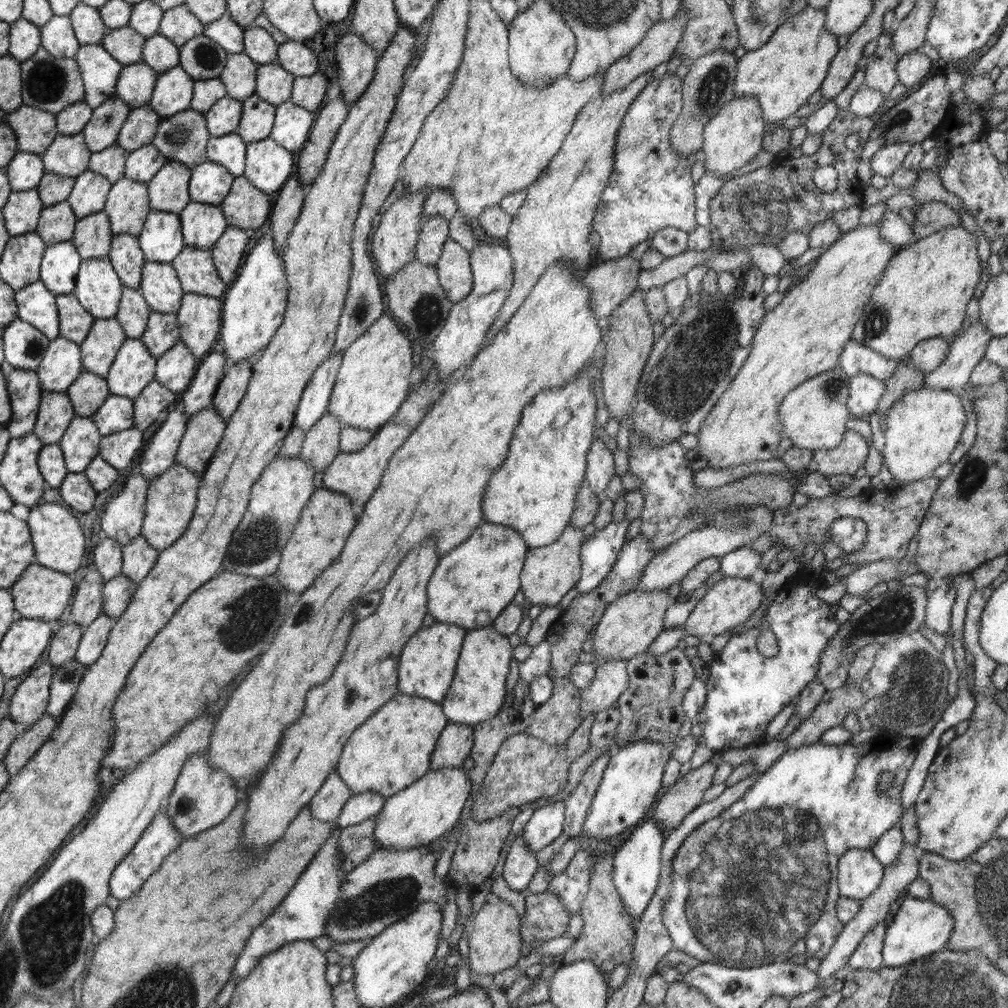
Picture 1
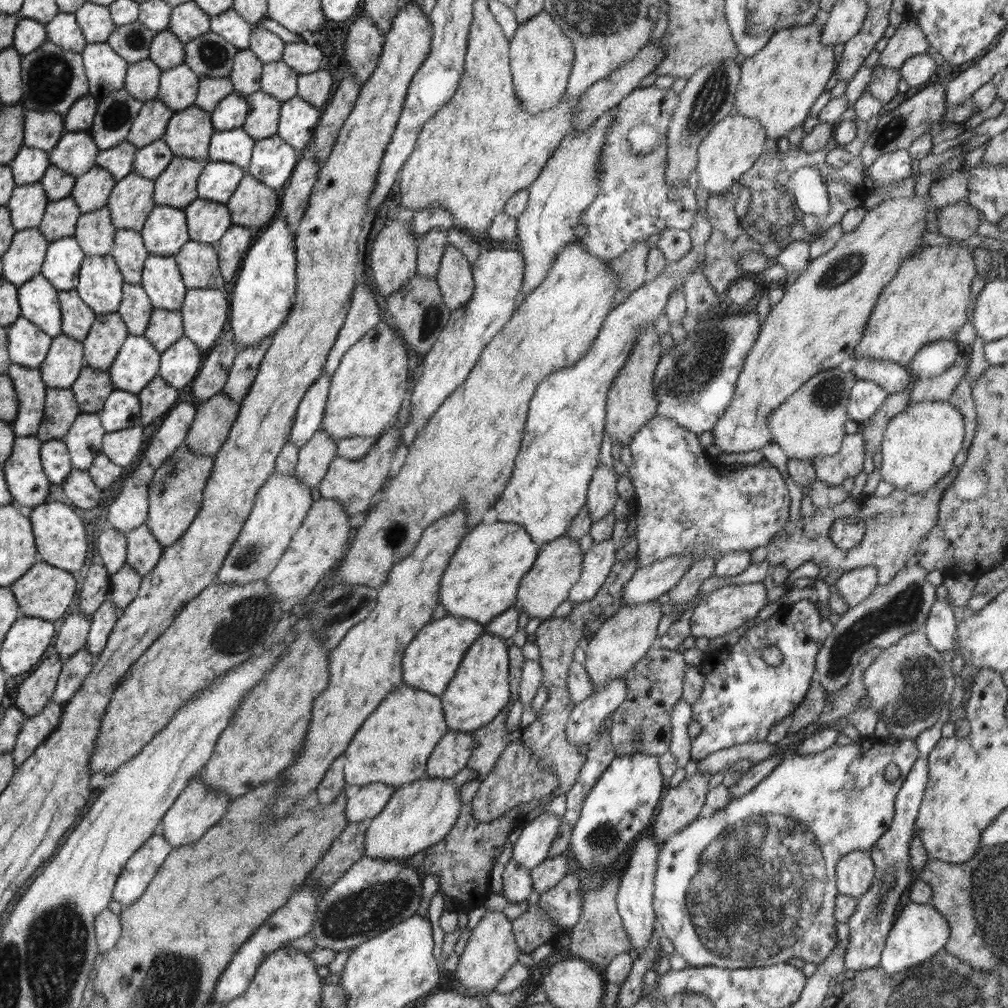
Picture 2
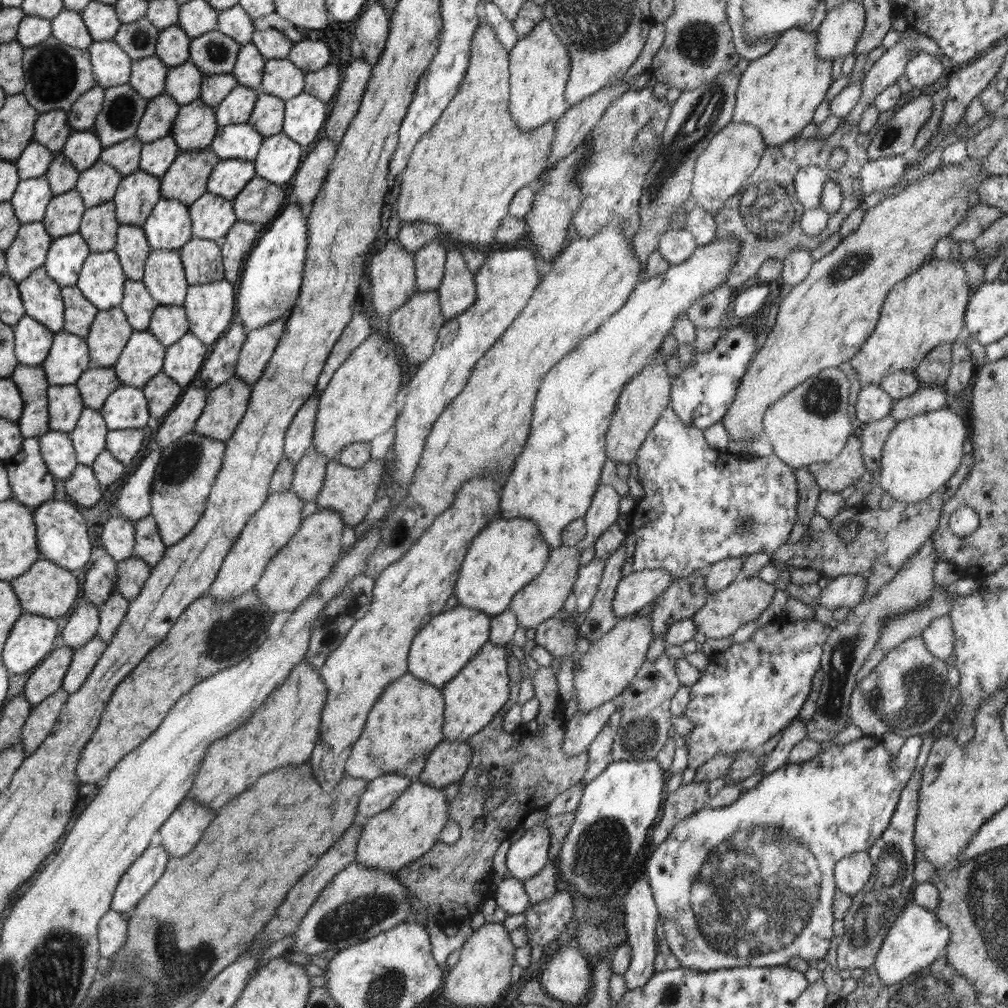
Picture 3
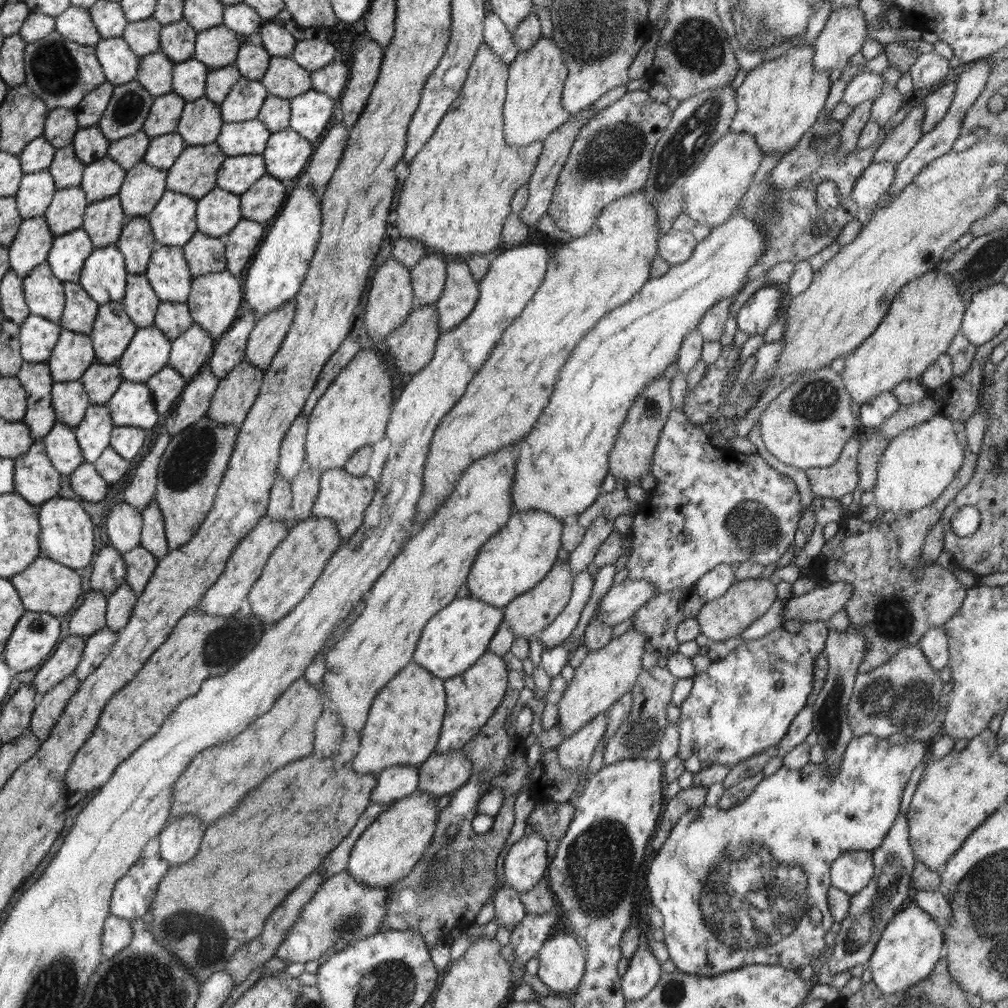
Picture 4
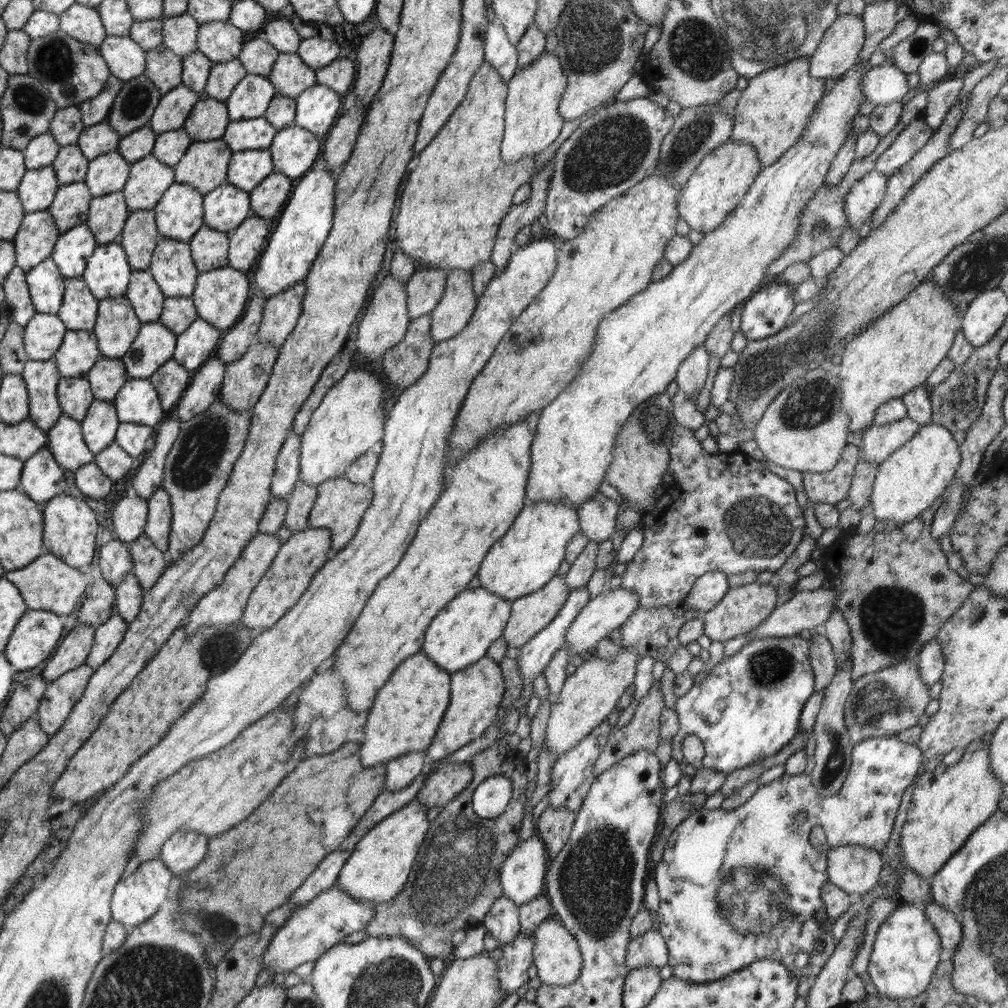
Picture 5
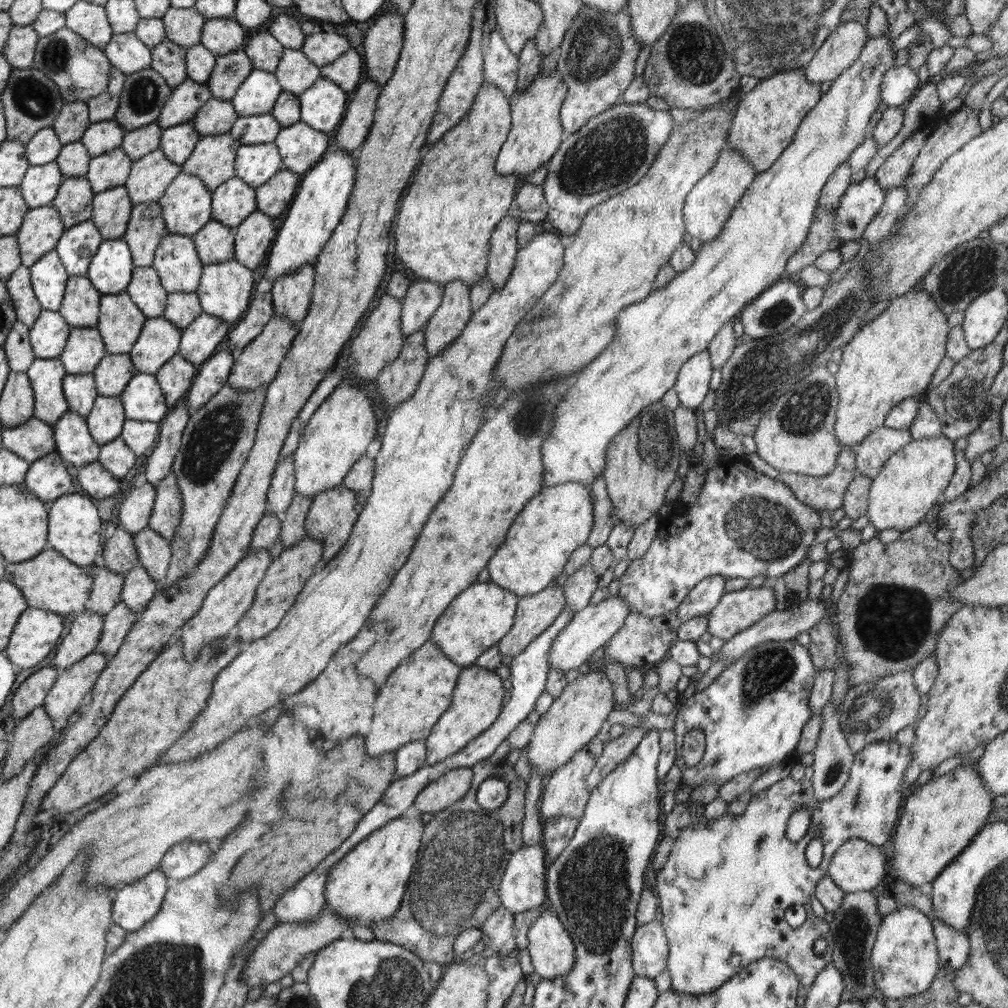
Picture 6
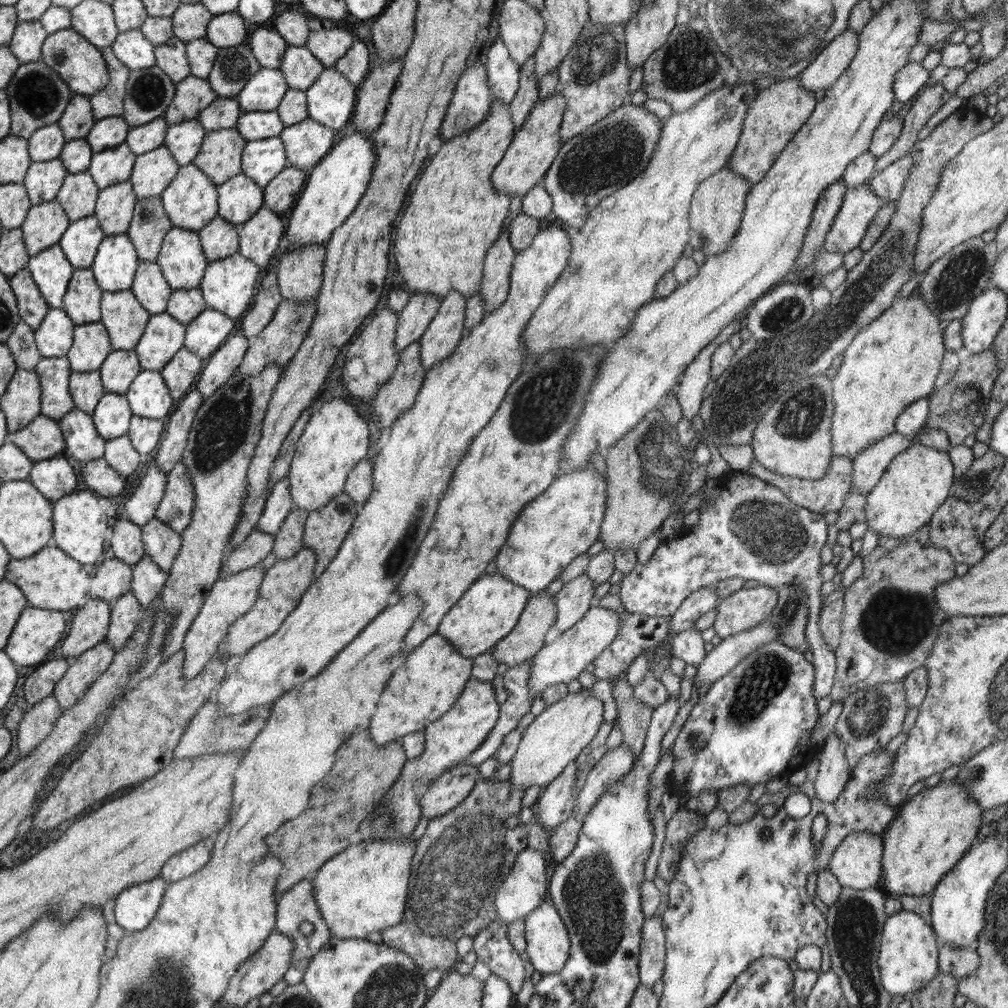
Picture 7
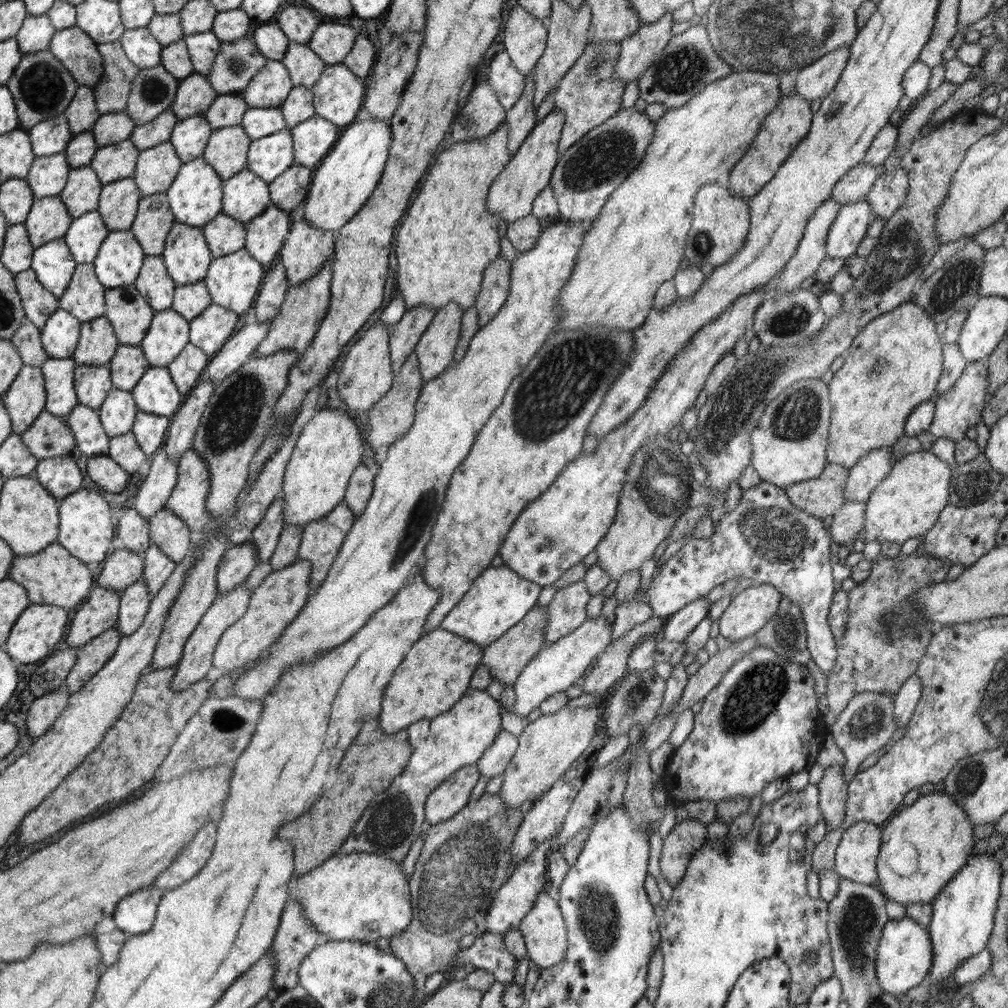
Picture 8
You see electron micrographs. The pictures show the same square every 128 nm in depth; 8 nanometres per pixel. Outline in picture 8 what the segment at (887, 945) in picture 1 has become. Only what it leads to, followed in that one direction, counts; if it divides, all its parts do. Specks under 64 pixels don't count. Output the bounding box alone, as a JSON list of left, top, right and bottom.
[875,918,934,997]

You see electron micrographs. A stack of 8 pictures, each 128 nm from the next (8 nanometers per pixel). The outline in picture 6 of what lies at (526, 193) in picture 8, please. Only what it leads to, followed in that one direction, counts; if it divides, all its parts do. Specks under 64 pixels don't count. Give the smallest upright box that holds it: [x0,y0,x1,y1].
[495,70,567,181]

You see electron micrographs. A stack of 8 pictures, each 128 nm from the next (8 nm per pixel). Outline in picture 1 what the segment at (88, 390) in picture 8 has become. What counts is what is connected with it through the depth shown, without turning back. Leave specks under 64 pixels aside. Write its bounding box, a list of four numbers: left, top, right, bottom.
[33,391,74,445]

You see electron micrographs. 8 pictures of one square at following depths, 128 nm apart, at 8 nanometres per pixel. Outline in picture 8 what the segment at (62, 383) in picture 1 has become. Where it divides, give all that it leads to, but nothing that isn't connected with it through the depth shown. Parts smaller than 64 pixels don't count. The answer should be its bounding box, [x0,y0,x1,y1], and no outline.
[72,315,119,366]

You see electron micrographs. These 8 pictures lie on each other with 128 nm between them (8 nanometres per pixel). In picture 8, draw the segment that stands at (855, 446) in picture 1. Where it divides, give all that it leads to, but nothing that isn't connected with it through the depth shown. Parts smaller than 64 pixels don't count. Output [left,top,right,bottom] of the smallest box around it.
[784,462,847,520]

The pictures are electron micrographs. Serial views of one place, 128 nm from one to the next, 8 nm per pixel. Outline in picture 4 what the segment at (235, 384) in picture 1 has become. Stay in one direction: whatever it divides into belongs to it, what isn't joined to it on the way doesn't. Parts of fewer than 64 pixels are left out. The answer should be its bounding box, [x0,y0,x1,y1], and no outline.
[244,297,296,369]

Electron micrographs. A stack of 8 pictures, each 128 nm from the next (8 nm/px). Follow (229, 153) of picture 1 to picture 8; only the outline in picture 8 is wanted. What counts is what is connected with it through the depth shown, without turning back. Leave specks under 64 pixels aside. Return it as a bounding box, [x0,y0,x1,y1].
[240,107,287,140]

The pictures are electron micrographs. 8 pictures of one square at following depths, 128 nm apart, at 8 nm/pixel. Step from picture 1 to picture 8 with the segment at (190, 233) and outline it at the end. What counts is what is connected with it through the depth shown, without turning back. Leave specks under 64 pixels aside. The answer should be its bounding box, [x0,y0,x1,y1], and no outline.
[222,169,270,224]

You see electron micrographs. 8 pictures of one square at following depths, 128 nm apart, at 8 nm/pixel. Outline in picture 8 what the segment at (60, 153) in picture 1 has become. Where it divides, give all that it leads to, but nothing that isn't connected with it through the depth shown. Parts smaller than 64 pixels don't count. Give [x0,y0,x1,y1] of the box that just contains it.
[91,111,136,147]

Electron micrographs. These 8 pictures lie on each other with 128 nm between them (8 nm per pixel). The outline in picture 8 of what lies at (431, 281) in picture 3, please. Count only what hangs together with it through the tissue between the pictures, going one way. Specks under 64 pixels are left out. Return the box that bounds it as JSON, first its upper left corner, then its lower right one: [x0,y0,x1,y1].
[388,306,436,374]

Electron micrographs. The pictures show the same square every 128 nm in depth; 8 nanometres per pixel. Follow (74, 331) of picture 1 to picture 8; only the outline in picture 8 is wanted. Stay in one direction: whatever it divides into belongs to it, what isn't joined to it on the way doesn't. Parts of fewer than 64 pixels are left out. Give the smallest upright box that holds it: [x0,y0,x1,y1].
[58,263,105,323]

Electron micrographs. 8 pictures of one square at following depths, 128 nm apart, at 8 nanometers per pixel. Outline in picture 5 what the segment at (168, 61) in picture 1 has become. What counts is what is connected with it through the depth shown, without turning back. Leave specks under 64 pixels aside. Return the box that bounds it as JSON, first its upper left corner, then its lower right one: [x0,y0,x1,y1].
[163,15,200,56]

